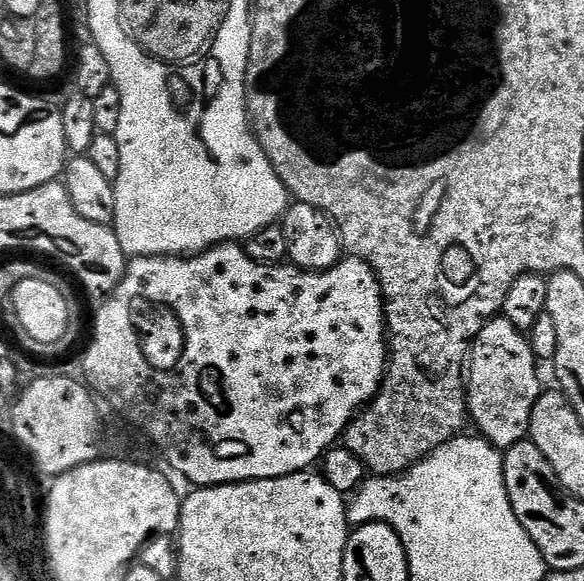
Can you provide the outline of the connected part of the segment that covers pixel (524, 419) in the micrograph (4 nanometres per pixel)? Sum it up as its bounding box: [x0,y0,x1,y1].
[466,317,544,449]

